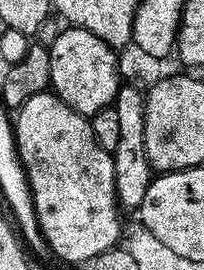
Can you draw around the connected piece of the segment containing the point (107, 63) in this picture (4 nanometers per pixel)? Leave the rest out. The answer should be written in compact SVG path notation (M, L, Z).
M66 25L49 46L52 57L50 86L76 113L84 116L100 113L100 109L111 106L118 96L120 76L115 48L101 40L86 28Z

